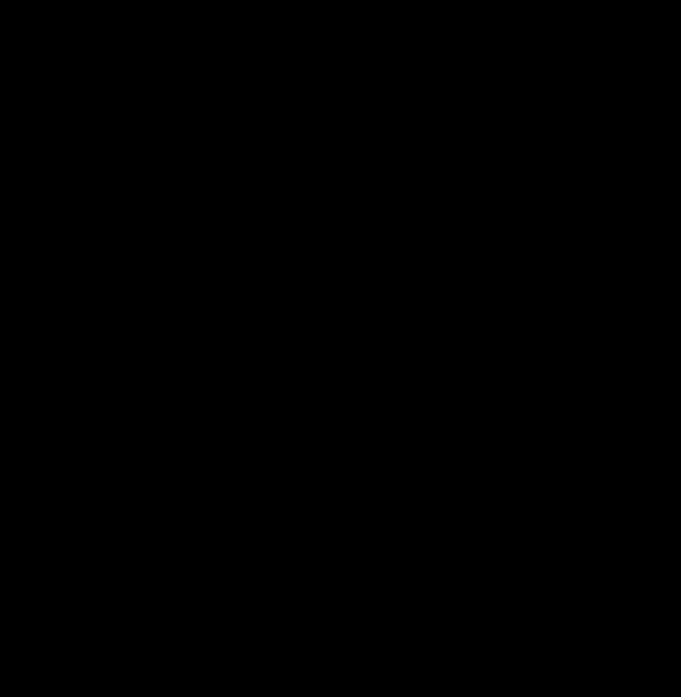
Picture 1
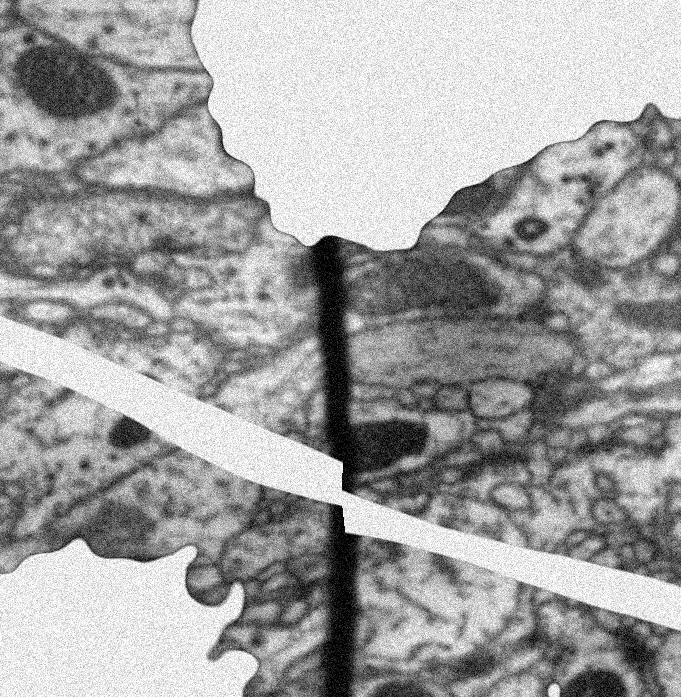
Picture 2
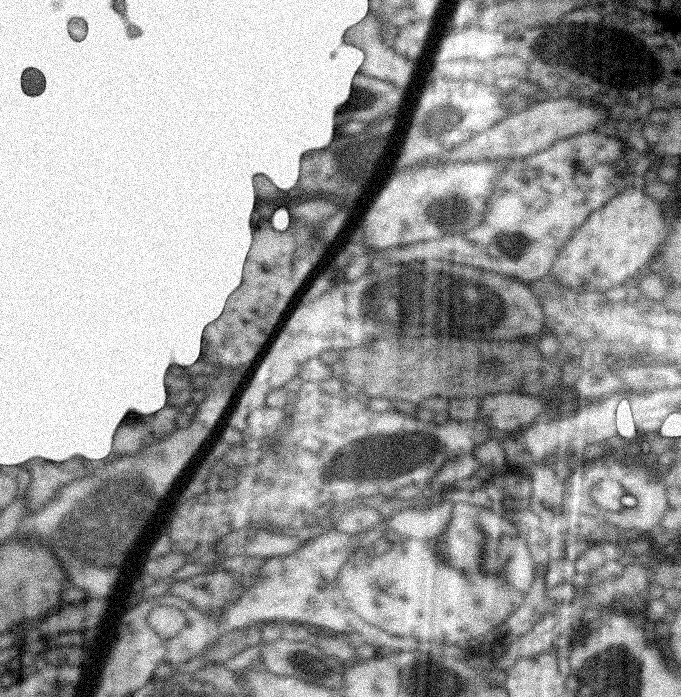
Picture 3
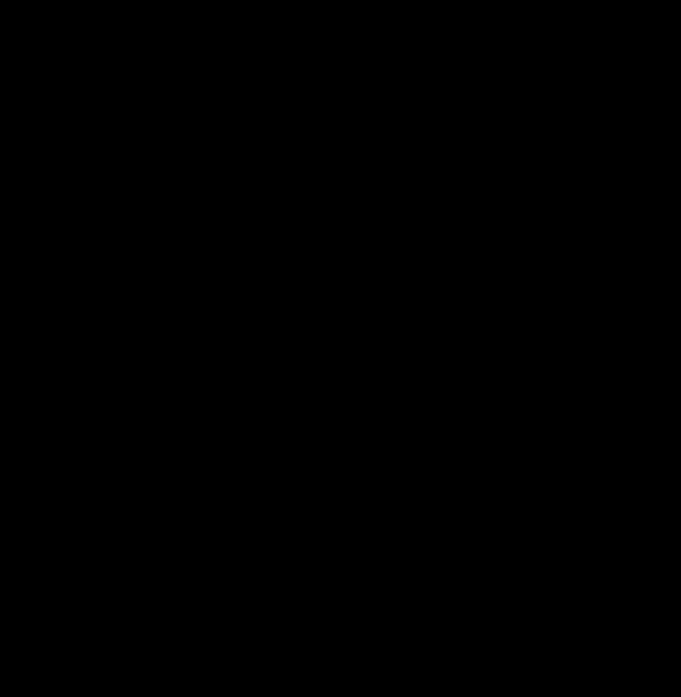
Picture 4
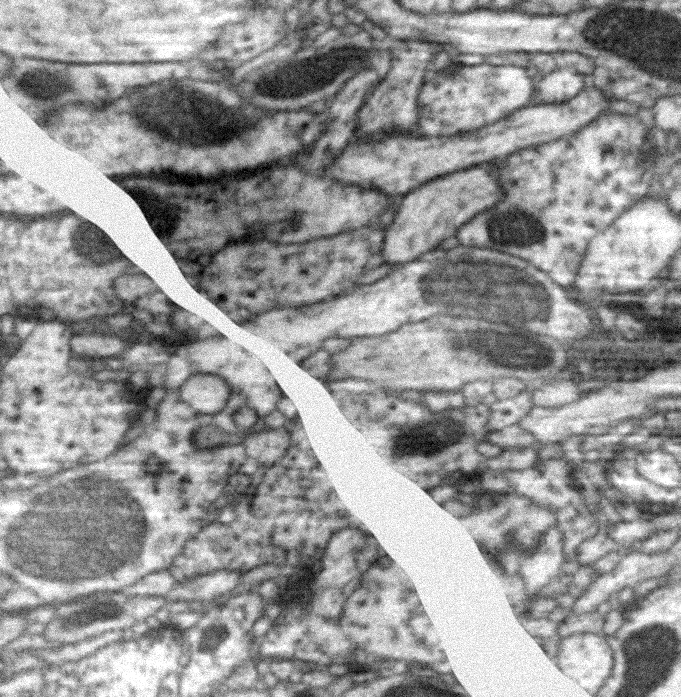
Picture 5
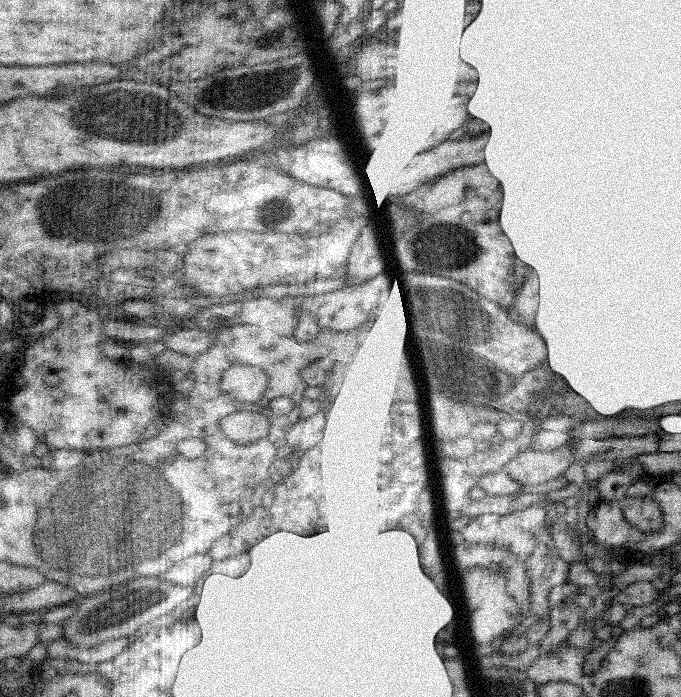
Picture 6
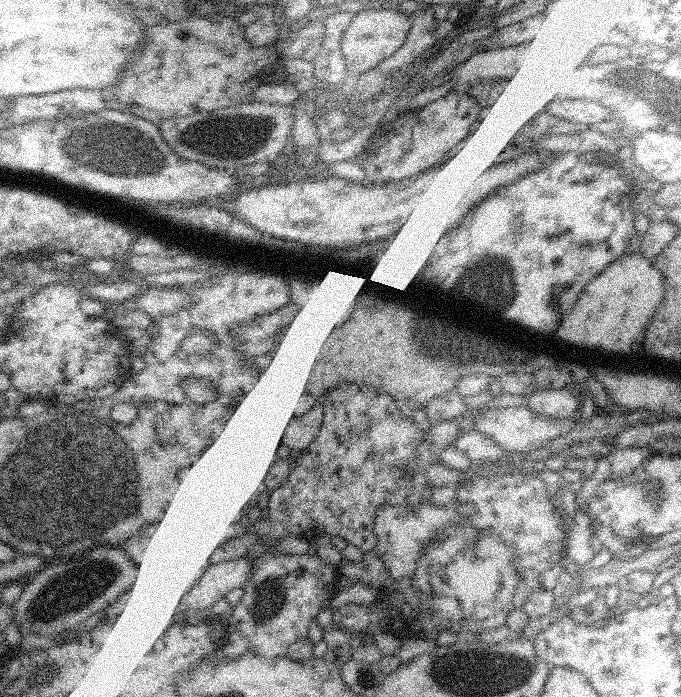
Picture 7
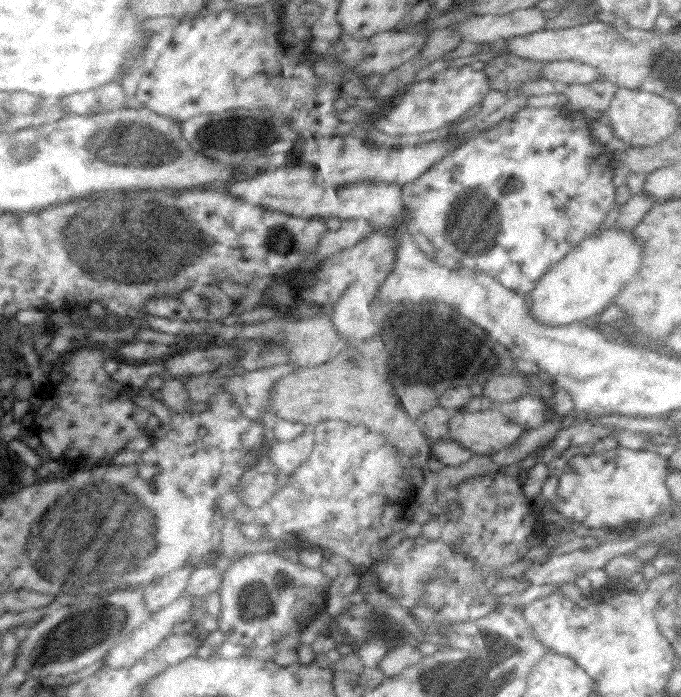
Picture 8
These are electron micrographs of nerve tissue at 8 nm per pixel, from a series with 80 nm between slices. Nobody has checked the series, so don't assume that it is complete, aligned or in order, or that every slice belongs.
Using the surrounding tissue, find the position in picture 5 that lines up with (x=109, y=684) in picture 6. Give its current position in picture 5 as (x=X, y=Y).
(x=73, y=690)

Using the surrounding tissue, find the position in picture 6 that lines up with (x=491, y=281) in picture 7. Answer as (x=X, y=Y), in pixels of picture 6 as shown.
(x=448, y=236)

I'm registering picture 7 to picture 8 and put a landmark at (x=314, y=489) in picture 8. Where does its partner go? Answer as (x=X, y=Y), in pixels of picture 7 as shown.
(x=325, y=470)

